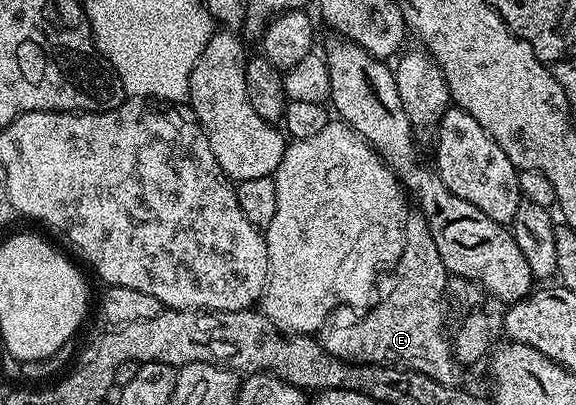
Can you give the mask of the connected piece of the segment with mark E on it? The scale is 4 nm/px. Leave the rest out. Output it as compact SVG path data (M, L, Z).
M410 212L405 218L405 246L395 269L401 272L401 278L390 287L389 294L366 317L361 317L350 325L326 324L319 333L321 346L328 353L334 353L339 359L352 361L355 365L404 367L437 381L445 381L453 365L455 366L451 337L448 332L445 334L445 313L441 310L441 301L443 305L447 297L447 274L443 259L439 259L439 251L435 251L435 239L431 239L431 231L420 212Z

